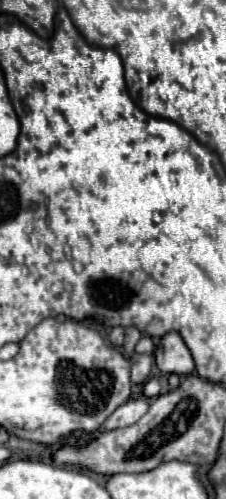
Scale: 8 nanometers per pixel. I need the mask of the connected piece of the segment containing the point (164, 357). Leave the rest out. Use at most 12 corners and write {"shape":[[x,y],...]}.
{"shape":[[176,331],[160,339],[154,355],[162,373],[186,375],[192,355]]}

